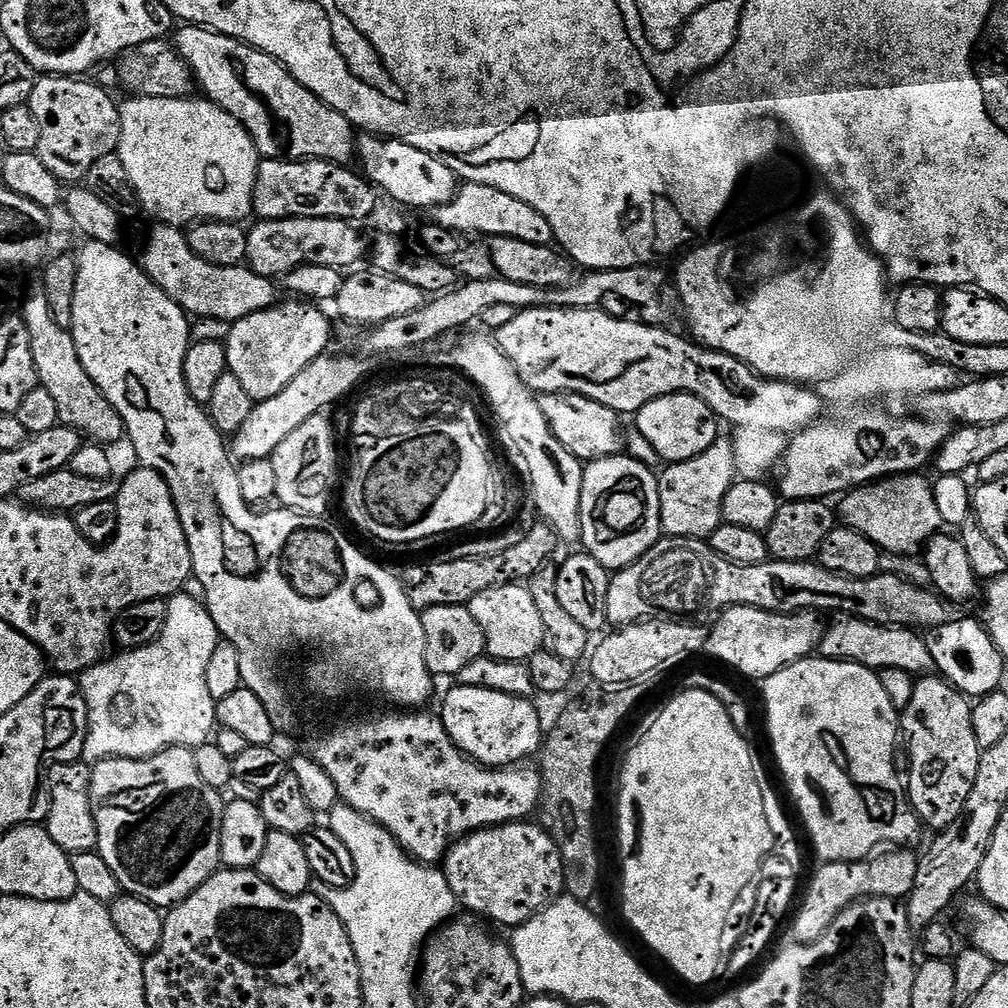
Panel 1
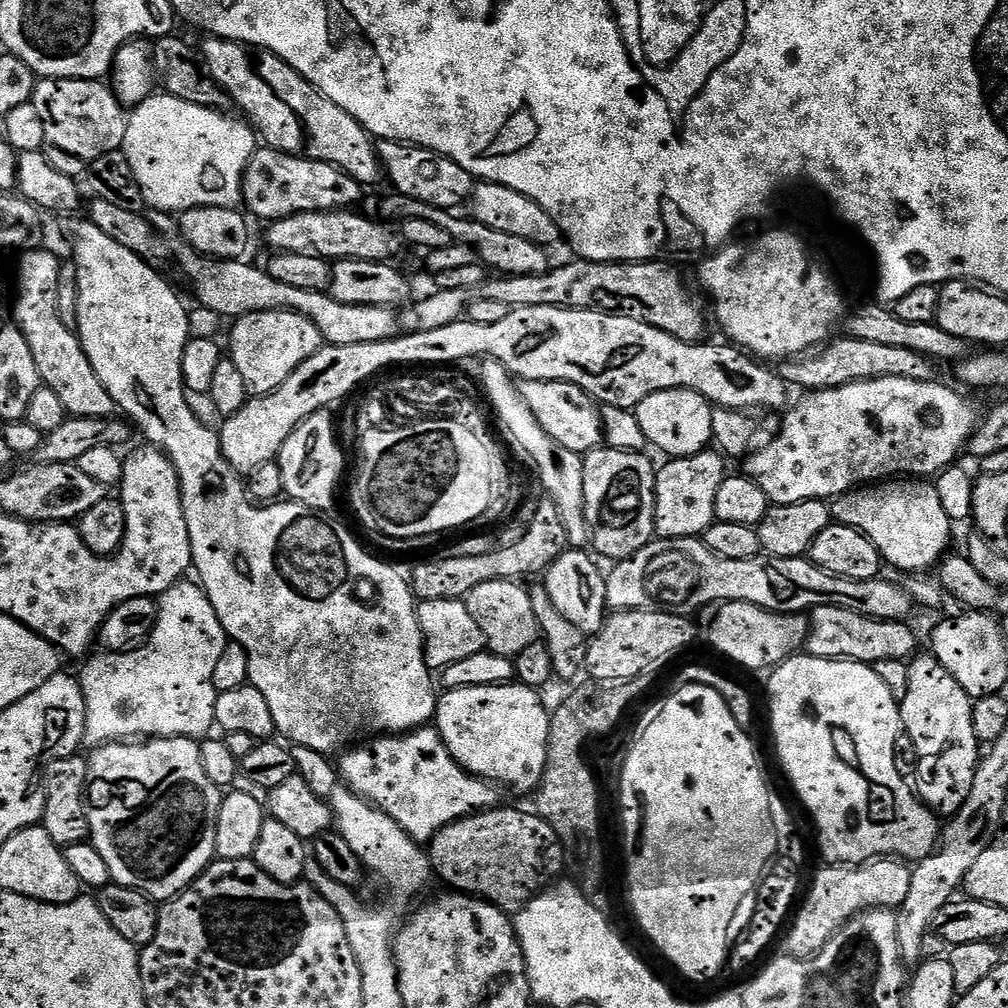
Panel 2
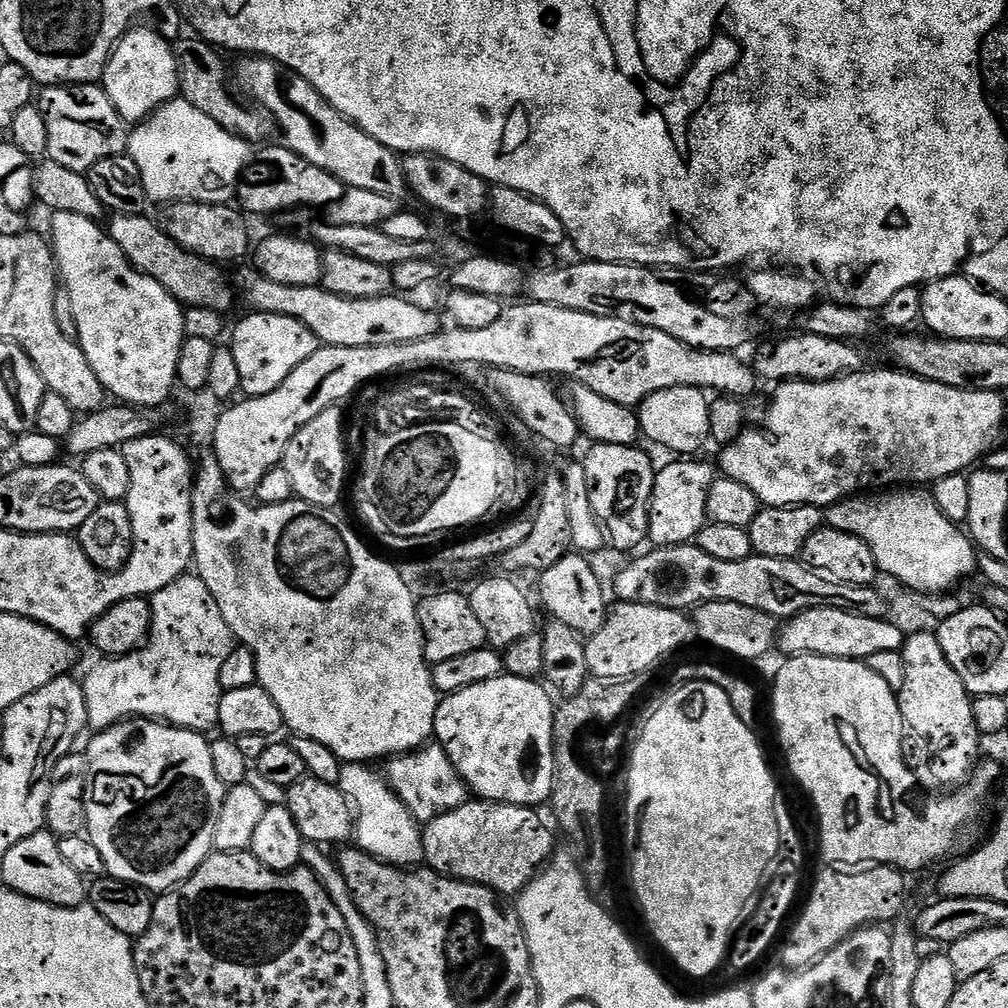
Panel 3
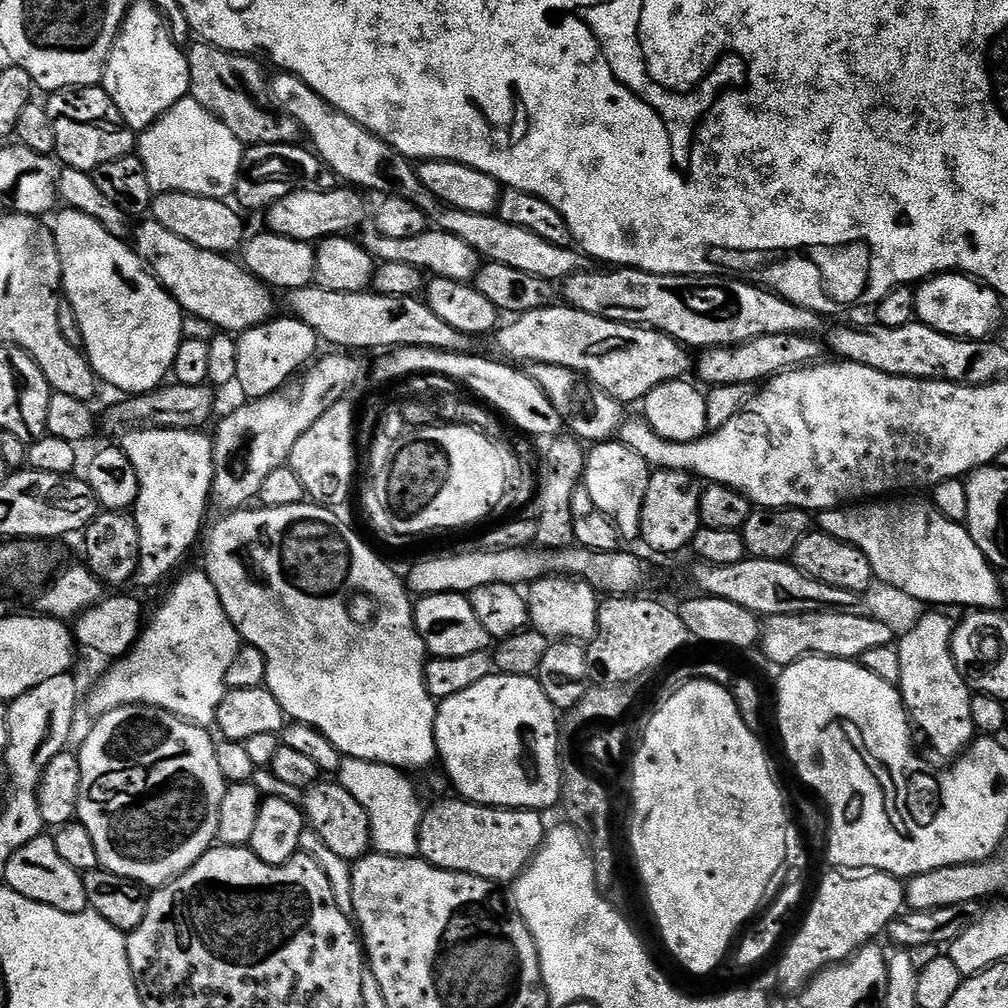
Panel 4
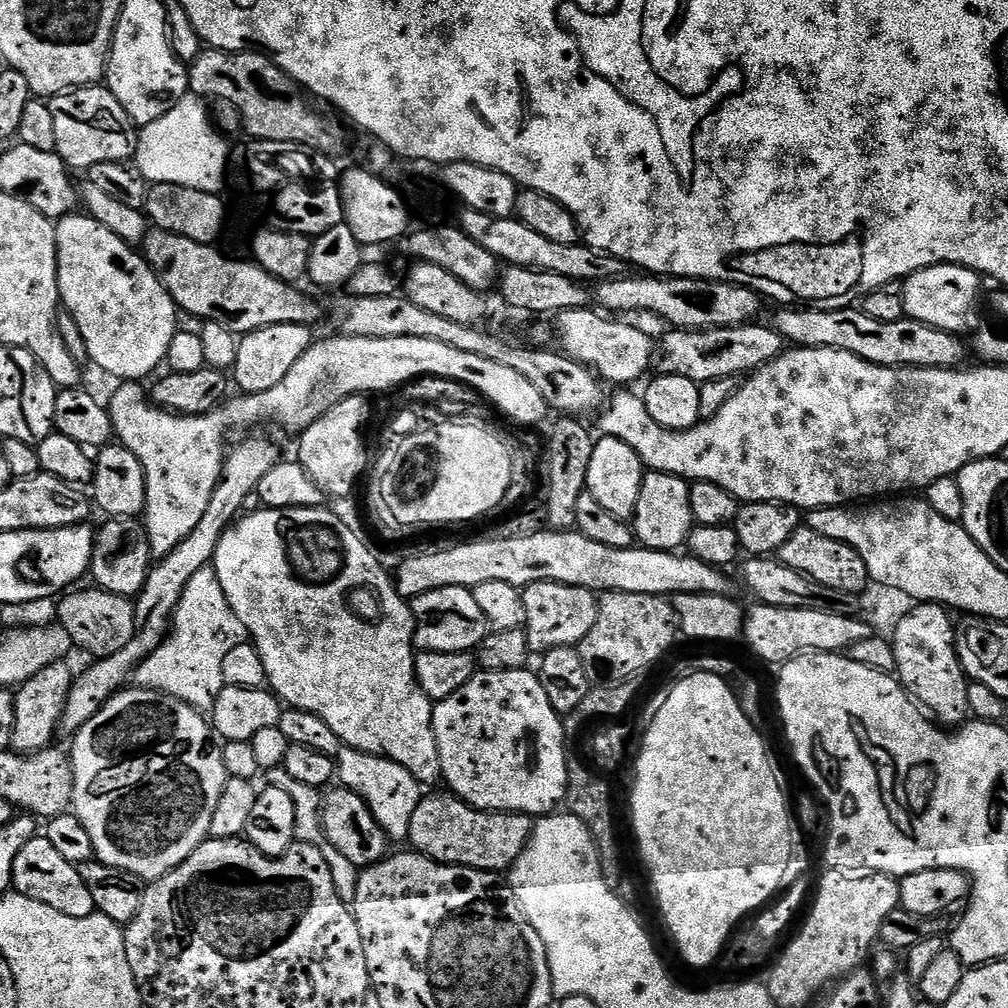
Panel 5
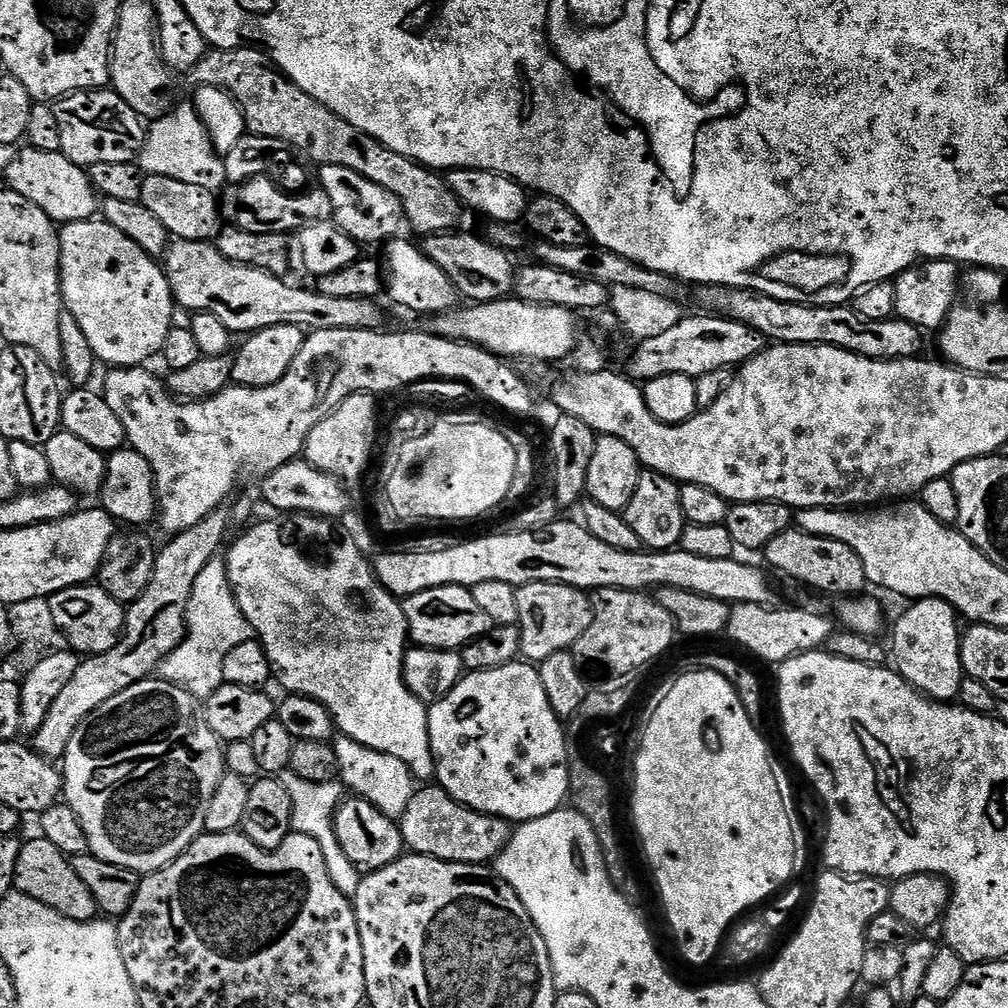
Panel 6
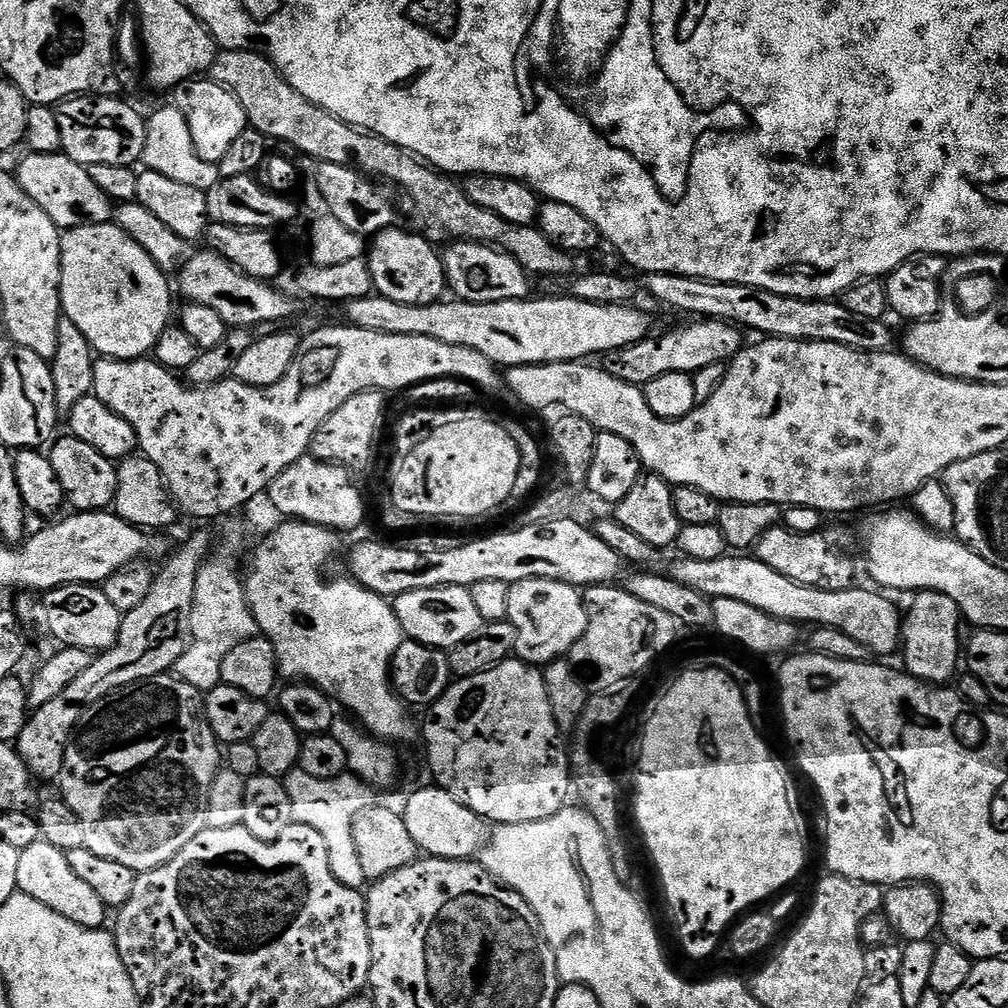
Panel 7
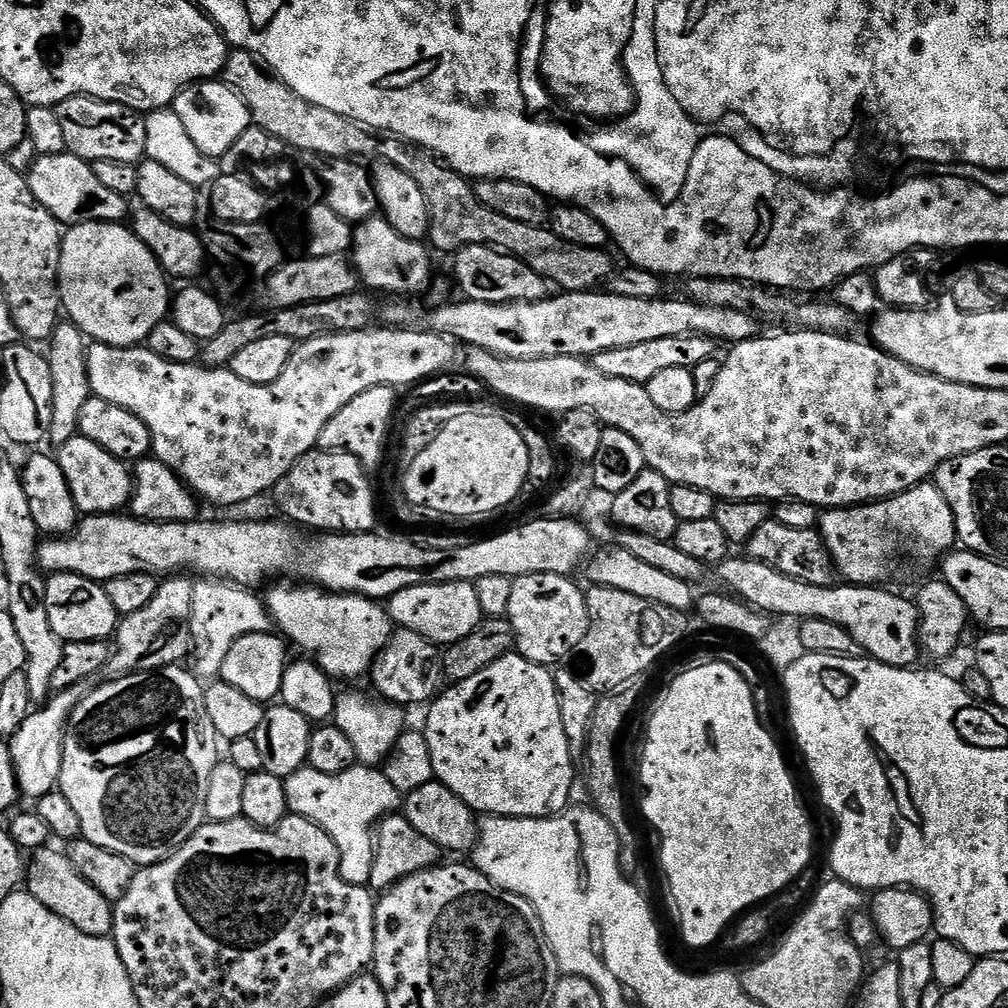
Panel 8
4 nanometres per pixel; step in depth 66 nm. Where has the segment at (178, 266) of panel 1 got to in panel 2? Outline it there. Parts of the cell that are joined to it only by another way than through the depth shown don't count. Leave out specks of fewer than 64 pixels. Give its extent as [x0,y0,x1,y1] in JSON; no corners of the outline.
[184,259,401,346]

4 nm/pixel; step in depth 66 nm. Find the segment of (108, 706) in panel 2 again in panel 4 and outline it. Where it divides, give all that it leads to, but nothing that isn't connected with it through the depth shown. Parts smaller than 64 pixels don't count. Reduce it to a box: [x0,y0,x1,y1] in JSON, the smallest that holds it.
[88,570,242,728]

